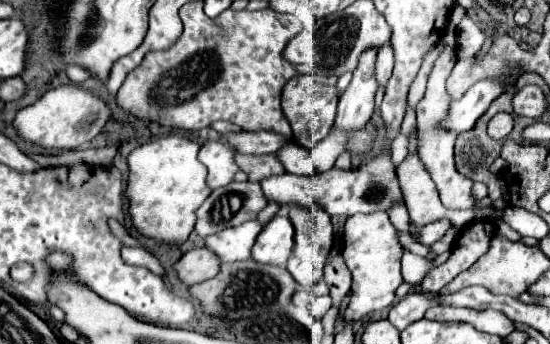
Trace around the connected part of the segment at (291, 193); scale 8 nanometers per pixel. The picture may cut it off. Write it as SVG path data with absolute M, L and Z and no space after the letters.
M380 152L374 158L370 158L364 166L358 170L328 170L318 174L316 178L308 176L294 176L294 174L280 174L270 176L260 182L264 196L268 202L276 202L282 208L288 208L292 204L300 208L324 208L330 216L334 214L358 214L358 212L376 212L376 210L388 210L396 200L402 198L396 170L392 164L392 158L388 152Z

